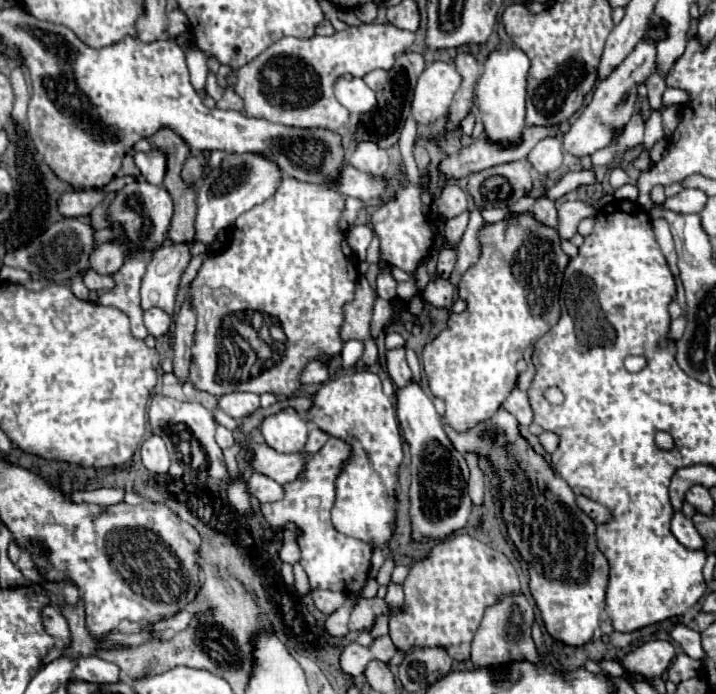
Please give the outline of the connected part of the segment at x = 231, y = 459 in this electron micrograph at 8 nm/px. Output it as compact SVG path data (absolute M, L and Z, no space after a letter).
M236 442L235 445L230 448L230 450L223 451L225 463L228 466L228 470L232 479L234 480L239 478L239 469L237 466L236 458L241 450L242 446Z

